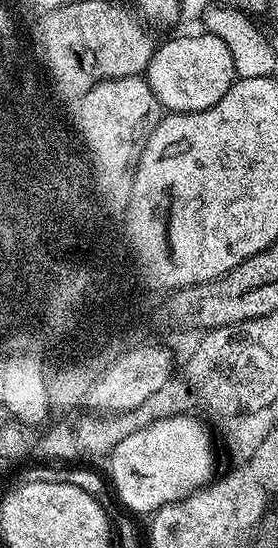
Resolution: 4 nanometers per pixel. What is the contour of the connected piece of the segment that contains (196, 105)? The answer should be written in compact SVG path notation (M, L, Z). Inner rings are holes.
M200 32L201 35L185 35L165 42L152 52L150 63L145 70L145 80L153 91L164 110L174 113L199 113L213 107L228 93L229 87L237 79L233 67L233 57L221 39L209 32Z

